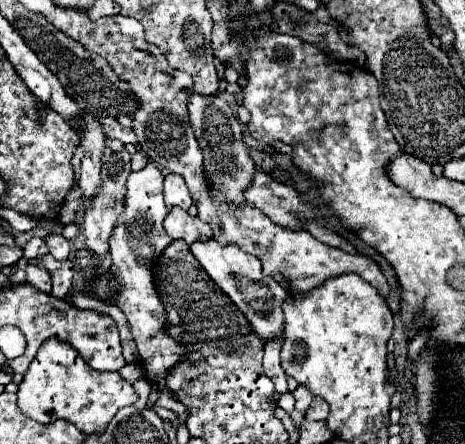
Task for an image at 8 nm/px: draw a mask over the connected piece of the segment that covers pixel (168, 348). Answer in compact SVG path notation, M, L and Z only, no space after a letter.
M147 163L145 169L129 175L127 193L125 193L125 211L117 217L113 235L109 239L111 257L113 257L111 275L117 279L119 285L113 299L131 325L131 335L133 341L137 343L141 367L145 369L147 377L155 377L155 383L159 387L159 399L155 401L155 405L171 409L173 413L177 413L179 421L185 421L187 407L169 391L167 375L175 365L187 359L187 349L169 335L165 305L161 303L153 285L153 263L173 241L171 237L167 237L163 229L163 219L167 217L167 213L169 209L163 203L163 171L157 165Z

